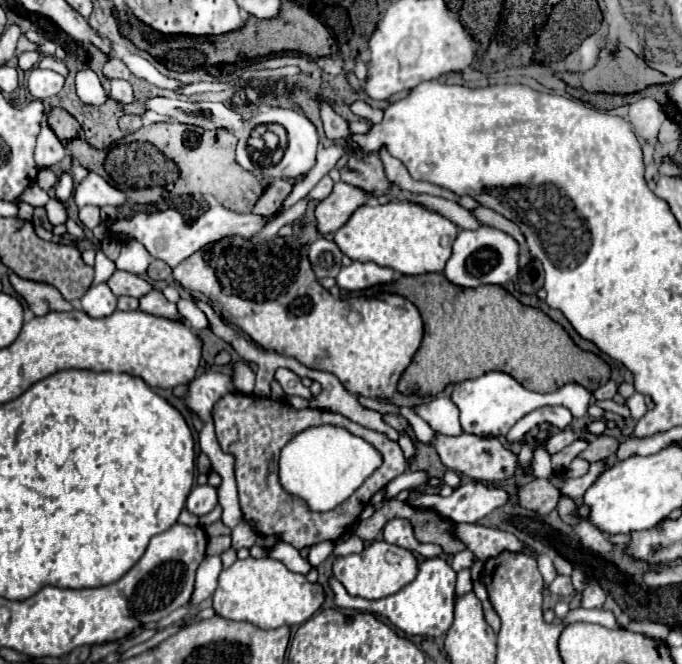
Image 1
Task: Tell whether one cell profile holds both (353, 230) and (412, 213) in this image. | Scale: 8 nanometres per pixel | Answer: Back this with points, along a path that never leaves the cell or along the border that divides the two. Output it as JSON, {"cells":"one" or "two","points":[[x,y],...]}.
{"cells":"one","points":[[399,220]]}

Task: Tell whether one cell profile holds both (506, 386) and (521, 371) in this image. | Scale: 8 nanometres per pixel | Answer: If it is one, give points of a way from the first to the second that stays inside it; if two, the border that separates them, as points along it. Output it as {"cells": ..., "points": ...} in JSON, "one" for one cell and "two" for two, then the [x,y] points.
{"cells":"two","points":[[481,376],[492,371],[506,372],[525,388],[533,390],[533,392],[540,392]]}

